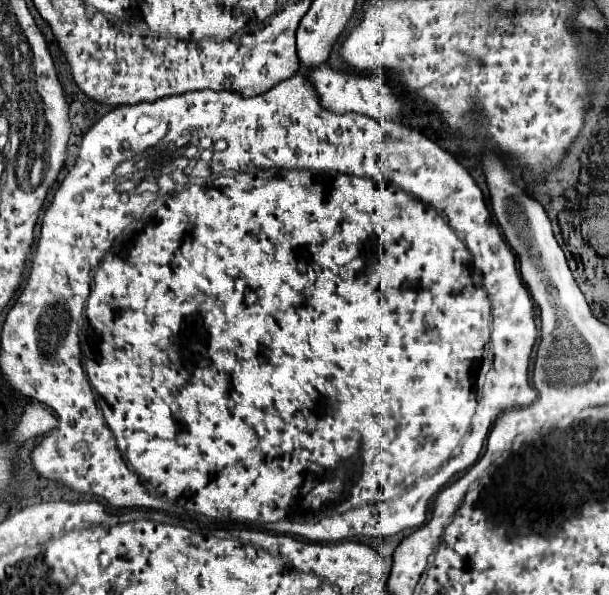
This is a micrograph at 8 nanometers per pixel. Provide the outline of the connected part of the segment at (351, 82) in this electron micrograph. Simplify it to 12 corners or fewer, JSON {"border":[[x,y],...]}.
{"border":[[319,66],[311,80],[331,112],[399,120],[383,76]]}

